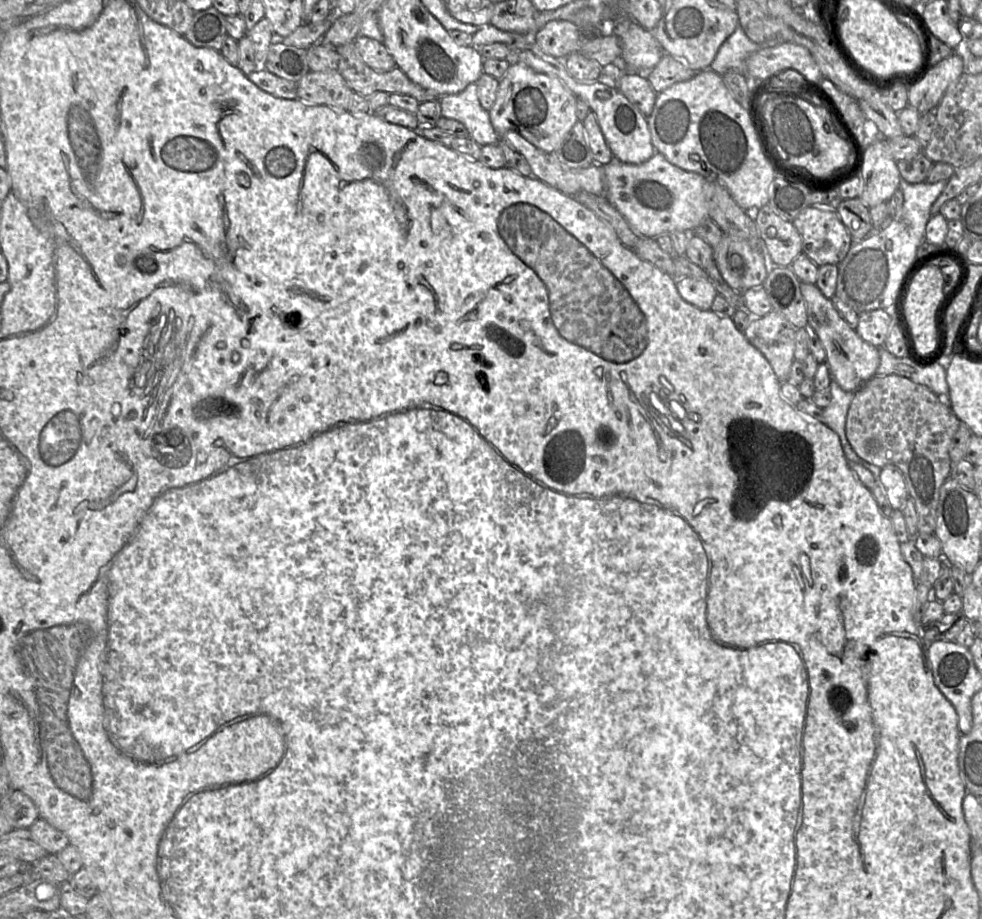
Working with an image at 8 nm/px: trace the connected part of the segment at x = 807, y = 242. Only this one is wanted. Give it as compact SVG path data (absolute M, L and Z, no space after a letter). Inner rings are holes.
M810 206L800 212L792 223L802 238L802 253L818 267L838 265L853 244L836 210Z

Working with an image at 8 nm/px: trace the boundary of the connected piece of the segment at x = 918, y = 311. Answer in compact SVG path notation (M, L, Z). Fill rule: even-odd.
M934 265L921 269L909 287L904 311L916 349L922 354L931 354L938 347L935 318L945 292L945 278Z

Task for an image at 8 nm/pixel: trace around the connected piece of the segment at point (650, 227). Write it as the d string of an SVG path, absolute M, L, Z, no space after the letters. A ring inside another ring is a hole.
M656 152L649 160L641 164L629 164L624 163L613 158L611 162L606 165L600 165L603 169L604 179L606 183L606 198L609 202L620 212L620 214L626 219L630 227L640 236L648 238L656 238L662 234L670 234L675 231L690 232L693 234L693 230L699 226L704 220L709 218L710 200L714 186L720 185L716 182L710 181L694 172L685 171L673 164L671 164L664 155Z

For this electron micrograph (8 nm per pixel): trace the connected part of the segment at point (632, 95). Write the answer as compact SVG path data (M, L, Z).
M623 73L617 79L616 88L637 105L646 117L651 114L658 94L646 78L634 73Z

